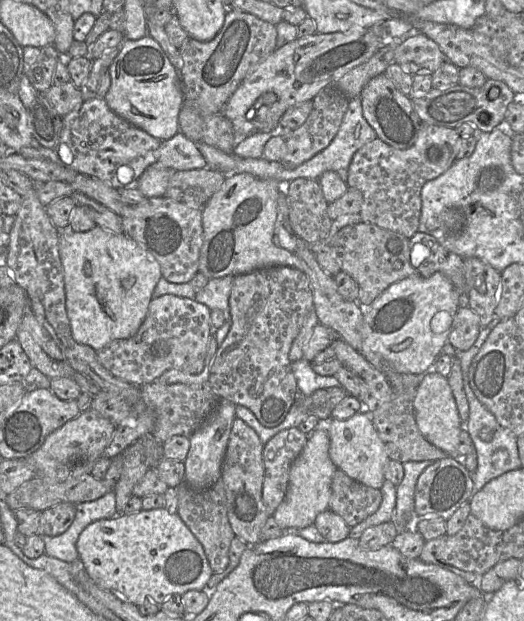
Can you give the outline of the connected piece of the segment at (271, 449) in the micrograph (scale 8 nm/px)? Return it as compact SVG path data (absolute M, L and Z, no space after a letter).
M298 427L280 431L263 445L264 482L263 501L272 516L285 498L290 467L303 450L308 434Z

